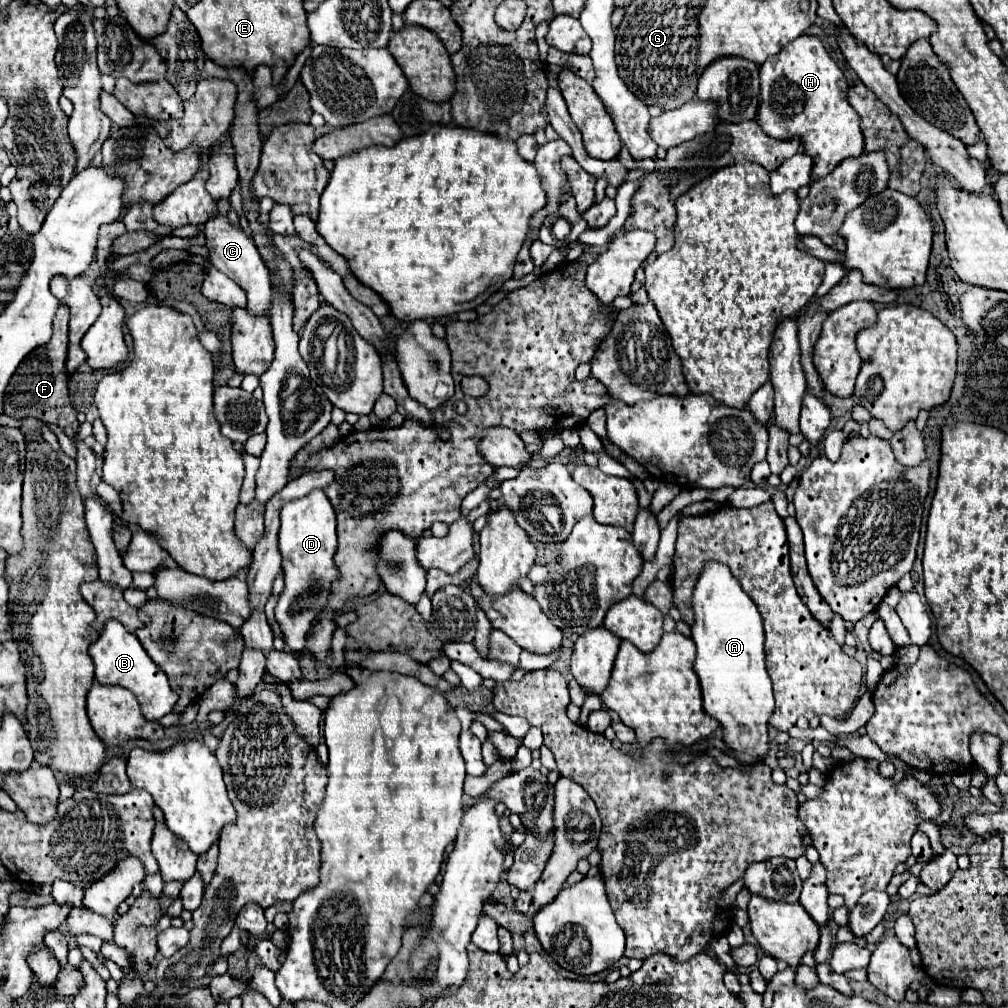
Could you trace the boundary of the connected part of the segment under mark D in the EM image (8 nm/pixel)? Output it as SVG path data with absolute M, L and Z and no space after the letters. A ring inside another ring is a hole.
M313 490L311 494L291 500L283 506L279 550L283 556L285 588L275 606L275 620L289 652L303 652L307 632L311 630L311 624L319 616L321 608L327 604L331 580L337 578L337 568L333 562L337 550L335 510L323 490Z

